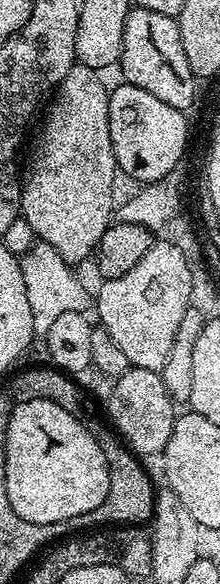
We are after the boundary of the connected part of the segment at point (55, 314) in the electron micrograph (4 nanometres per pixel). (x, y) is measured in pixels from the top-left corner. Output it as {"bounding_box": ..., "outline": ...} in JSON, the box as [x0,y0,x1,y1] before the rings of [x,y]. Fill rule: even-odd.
{"bounding_box":[19,241,94,336],"outline":[[[37,241],[25,255],[19,257],[19,264],[24,279],[24,290],[27,291],[28,306],[31,307],[35,335],[45,336],[56,319],[64,313],[87,313],[93,307],[94,298],[91,291],[89,294],[76,278],[71,265],[49,244]]]}

